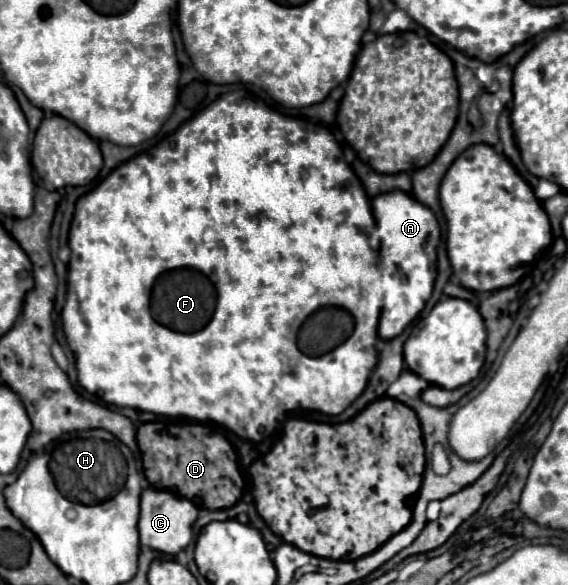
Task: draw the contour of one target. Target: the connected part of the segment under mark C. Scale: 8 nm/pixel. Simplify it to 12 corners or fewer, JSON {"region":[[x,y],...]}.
{"region":[[144,489],[140,543],[176,555],[194,537],[198,509]]}

